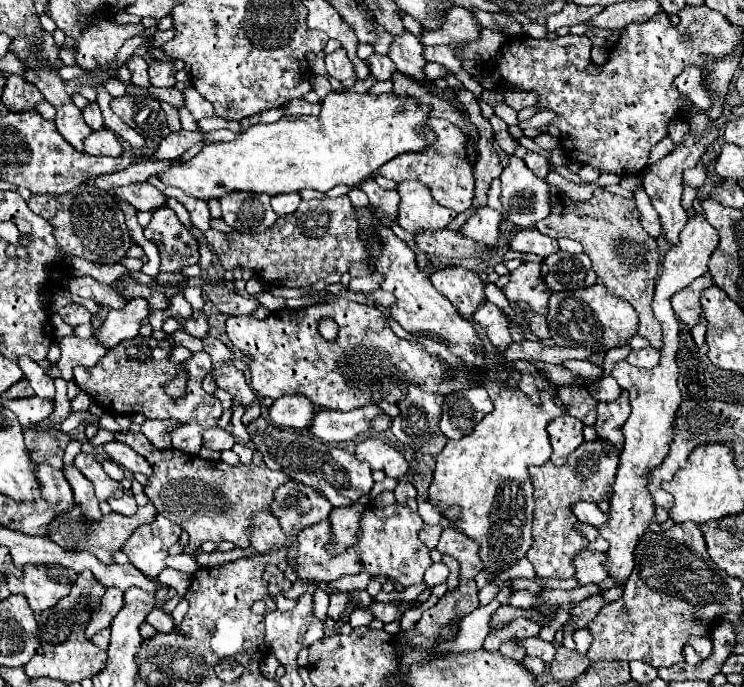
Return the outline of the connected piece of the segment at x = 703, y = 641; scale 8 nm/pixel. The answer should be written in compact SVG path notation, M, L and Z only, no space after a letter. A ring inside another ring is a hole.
M694 637L688 641L692 645L692 649L700 655L700 657L708 657L712 653L712 641L708 637Z

